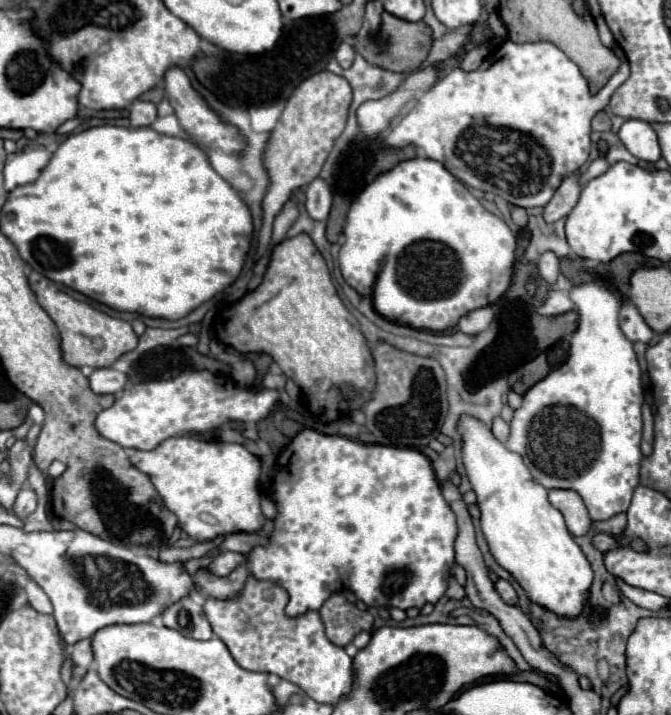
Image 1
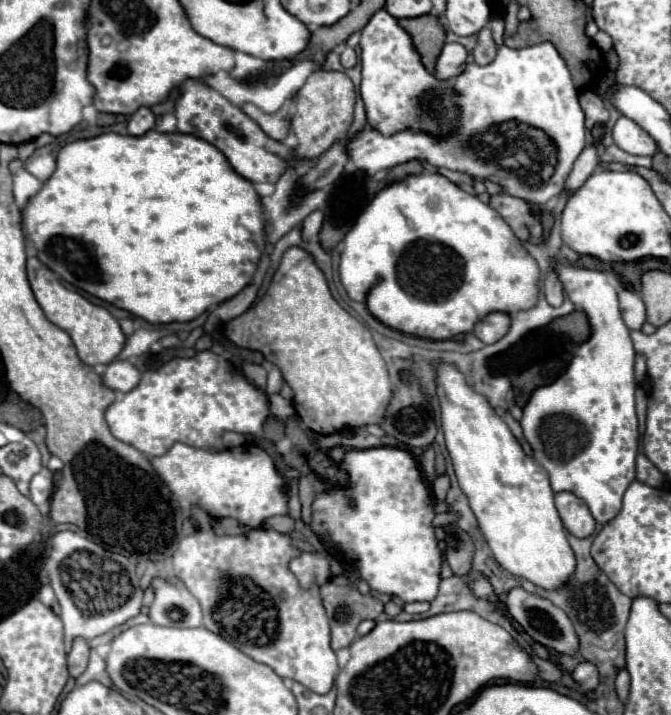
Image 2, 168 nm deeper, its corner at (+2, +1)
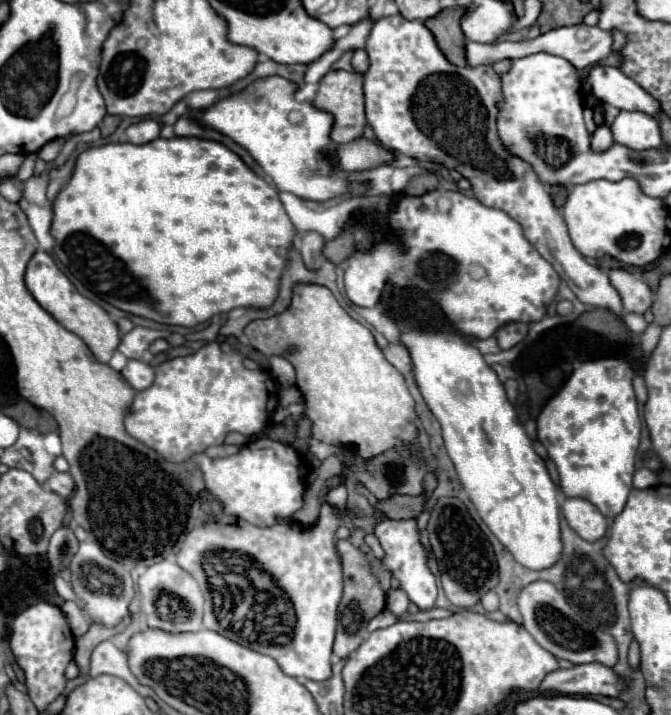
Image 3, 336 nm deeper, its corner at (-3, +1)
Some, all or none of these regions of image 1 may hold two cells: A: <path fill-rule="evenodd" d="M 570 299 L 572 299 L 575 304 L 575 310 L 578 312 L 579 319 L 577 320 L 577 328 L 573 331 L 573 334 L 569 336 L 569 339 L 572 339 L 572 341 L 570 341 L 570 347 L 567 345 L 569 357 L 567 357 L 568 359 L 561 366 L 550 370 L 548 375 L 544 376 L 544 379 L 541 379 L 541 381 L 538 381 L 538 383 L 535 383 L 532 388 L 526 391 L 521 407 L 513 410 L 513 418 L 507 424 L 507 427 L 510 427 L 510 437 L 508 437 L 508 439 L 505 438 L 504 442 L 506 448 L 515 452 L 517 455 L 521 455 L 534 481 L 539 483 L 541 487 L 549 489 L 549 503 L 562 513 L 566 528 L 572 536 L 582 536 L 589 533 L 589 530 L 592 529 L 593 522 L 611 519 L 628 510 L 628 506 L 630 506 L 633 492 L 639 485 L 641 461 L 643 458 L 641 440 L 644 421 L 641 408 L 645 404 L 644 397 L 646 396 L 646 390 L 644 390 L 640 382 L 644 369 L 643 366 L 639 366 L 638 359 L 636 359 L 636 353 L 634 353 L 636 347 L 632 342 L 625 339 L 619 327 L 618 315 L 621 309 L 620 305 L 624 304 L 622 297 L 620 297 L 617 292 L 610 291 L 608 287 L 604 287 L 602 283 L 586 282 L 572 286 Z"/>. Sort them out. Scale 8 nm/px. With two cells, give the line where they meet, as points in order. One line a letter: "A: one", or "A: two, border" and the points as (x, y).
A: two, border (549, 490), (553, 487), (573, 490), (580, 497), (589, 517), (593, 521)

